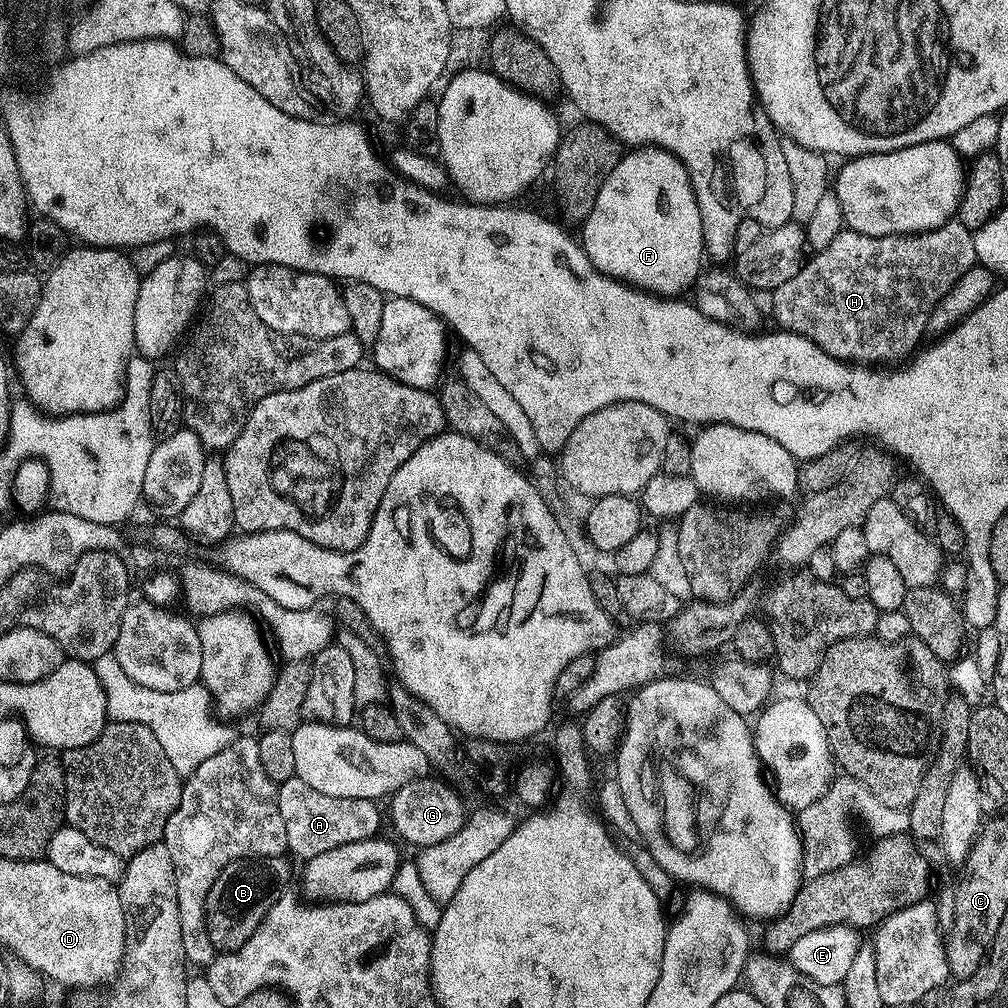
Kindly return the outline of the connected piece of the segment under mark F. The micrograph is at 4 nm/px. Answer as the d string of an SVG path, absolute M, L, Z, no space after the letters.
M636 146L621 155L602 182L582 231L582 247L590 262L621 285L676 298L702 275L700 263L706 260L702 214L698 214L692 183L680 159L661 148Z

